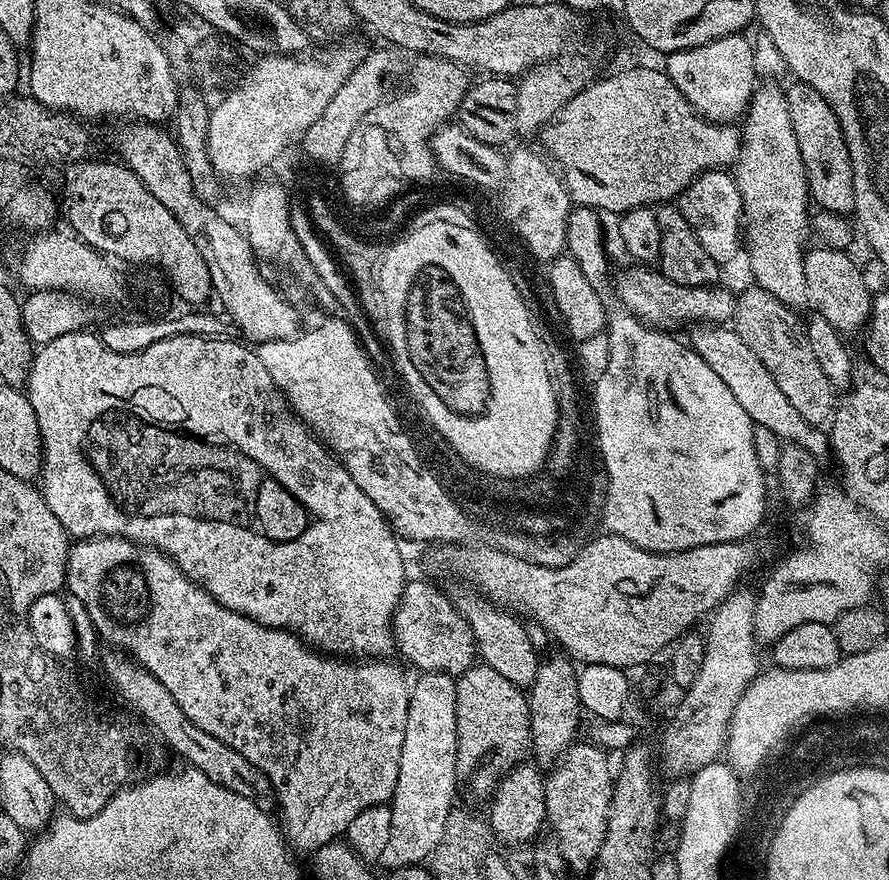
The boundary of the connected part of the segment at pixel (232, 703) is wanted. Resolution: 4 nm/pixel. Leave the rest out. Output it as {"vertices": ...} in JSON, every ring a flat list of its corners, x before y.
{"vertices":[[93,536,91,538,77,539,68,550,66,588,71,595,77,596,85,604,85,608,89,612,90,622,93,623,99,639,104,644,106,642,108,646,115,646,119,651,131,656,147,672,154,674,154,678,158,678,158,682,162,682,162,686,166,686,166,690,170,690,170,695,174,697,174,702,178,702,178,706,182,706,182,714,186,714,186,718,190,718,190,722,194,722,194,726,202,726,202,730,206,730,206,734,214,734,214,738,222,738,222,742,226,742,226,746,234,746,234,750,238,750,238,754,242,754,242,758,250,758,250,762,254,762,254,766,258,766,258,770,262,770,266,774,266,778,270,778,272,790,276,793,278,813,280,812,280,816,278,815,279,827,283,831,285,840,297,853,316,853,319,848,326,846,332,840,341,839,347,833,350,822,354,822,354,818,358,818,358,814,362,814,362,810,366,810,370,806,388,804,391,801,394,794,394,786,398,786,398,762,402,762,402,742,406,738,406,710,408,709,410,680,409,677,404,677,403,670,398,665,391,664,388,658,364,658,357,662,352,658,337,658,331,654,321,654,315,648,305,644,295,632,289,632,287,628,268,628,265,624,259,624,257,620,252,620,248,616,243,616,226,606,222,606,205,588,199,588,194,581,186,578,182,574,180,567,170,557,165,556,163,552,158,551,157,548,147,548,144,544,135,544,133,540,127,540,121,536]]}

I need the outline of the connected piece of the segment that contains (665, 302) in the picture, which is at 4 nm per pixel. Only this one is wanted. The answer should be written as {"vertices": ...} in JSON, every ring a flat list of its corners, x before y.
{"vertices":[[632,266,624,272,620,281,615,281,614,292,620,295,625,309,640,317,645,324,651,324,661,330,676,330,679,324,692,326,724,326,731,316,737,315,736,296,728,288,709,286,706,288,687,288,670,283,659,271,648,266]]}

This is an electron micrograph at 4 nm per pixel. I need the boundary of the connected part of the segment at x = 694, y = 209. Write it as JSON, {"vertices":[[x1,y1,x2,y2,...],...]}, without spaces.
{"vertices":[[713,170,704,172,693,180,685,192,681,192,678,197,678,207,682,218,686,218,686,222,690,222,690,230,694,230,694,234,698,238,698,242,702,242,702,250,706,250,706,254,710,254,710,258,714,258,716,263,724,266,727,260,732,260,736,256,736,251,742,248,742,217,744,207,742,206,742,198,738,194,738,188,733,173,728,170]]}

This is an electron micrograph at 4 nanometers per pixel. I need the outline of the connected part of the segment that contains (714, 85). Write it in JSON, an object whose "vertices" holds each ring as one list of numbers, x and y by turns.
{"vertices":[[744,34,723,36,702,46,667,53,666,71,670,82,682,90,682,98,690,102,696,115,712,120,715,124,732,124,748,111,752,93,758,87,758,77,754,44,746,37]]}

